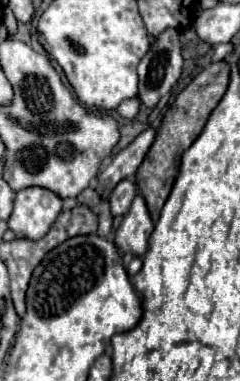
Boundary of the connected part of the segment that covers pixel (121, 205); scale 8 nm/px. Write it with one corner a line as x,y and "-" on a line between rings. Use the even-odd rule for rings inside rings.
129,179
119,181
119,185
113,189
113,193
109,197
111,213
113,215
125,215
131,207
131,201
135,195
137,195
137,187
133,181
129,181

